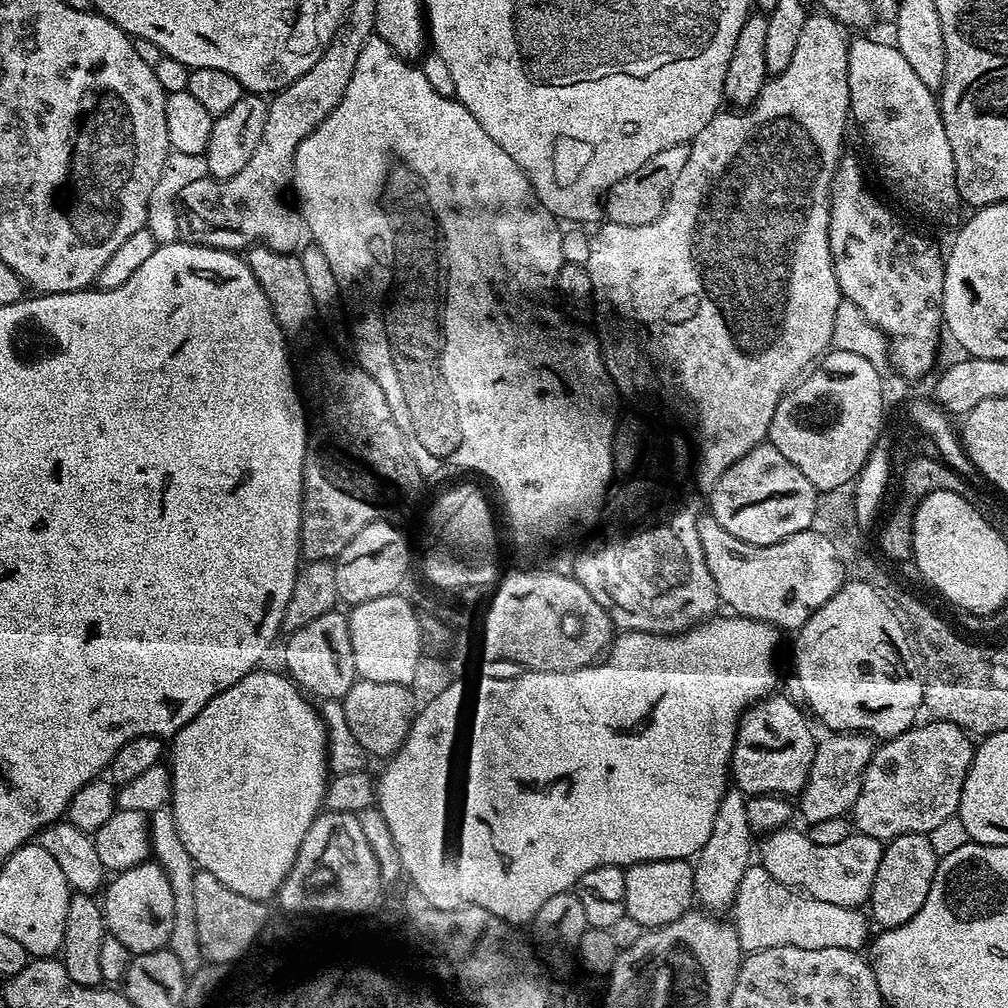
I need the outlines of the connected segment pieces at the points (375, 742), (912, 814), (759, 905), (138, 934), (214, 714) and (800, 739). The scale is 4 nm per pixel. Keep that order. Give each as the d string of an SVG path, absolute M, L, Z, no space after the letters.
M356 678L349 683L342 698L346 725L359 745L365 748L369 757L388 758L400 748L414 715L412 696L408 691L405 685L394 682L370 682Z
M949 720L929 721L885 739L884 745L873 751L854 809L855 827L863 835L891 842L911 832L929 834L957 815L962 786L972 765L974 740Z
M759 862L753 863L742 882L738 897L739 906L741 939L752 950L774 946L802 946L806 950L860 950L863 949L863 944L865 943L865 947L870 940L870 916L867 911L834 906L834 902L822 902L798 888L793 888L791 884L783 884Z
M143 862L115 873L102 892L102 915L107 931L118 938L118 942L122 942L122 946L126 946L132 954L157 952L169 943L168 923L172 918L173 907L174 901L166 874L155 862Z
M260 671L247 672L245 676L238 678L238 682L234 682L234 686L210 698L206 706L202 706L200 713L190 722L183 724L170 740L170 756L172 752L170 807L174 814L174 826L178 826L178 838L182 838L182 846L186 846L186 854L190 854L193 865L199 871L214 874L214 878L218 878L222 886L230 886L234 894L242 894L242 898L250 898L257 902L263 902L267 896L277 895L280 883L296 857L297 848L310 822L314 822L314 818L321 811L324 790L330 779L325 727L319 713L308 706L309 701L299 694L295 685L285 675L279 671L278 673Z
M773 694L761 700L759 704L752 705L751 709L744 713L738 725L738 763L734 772L744 779L742 786L747 793L779 794L792 798L803 793L808 785L808 776L812 773L816 758L818 735L816 736L811 722L808 721L809 713L803 707L800 709L790 697L780 695Z

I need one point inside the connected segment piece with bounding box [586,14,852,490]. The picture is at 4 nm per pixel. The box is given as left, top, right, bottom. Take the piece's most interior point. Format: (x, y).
(712, 312)

